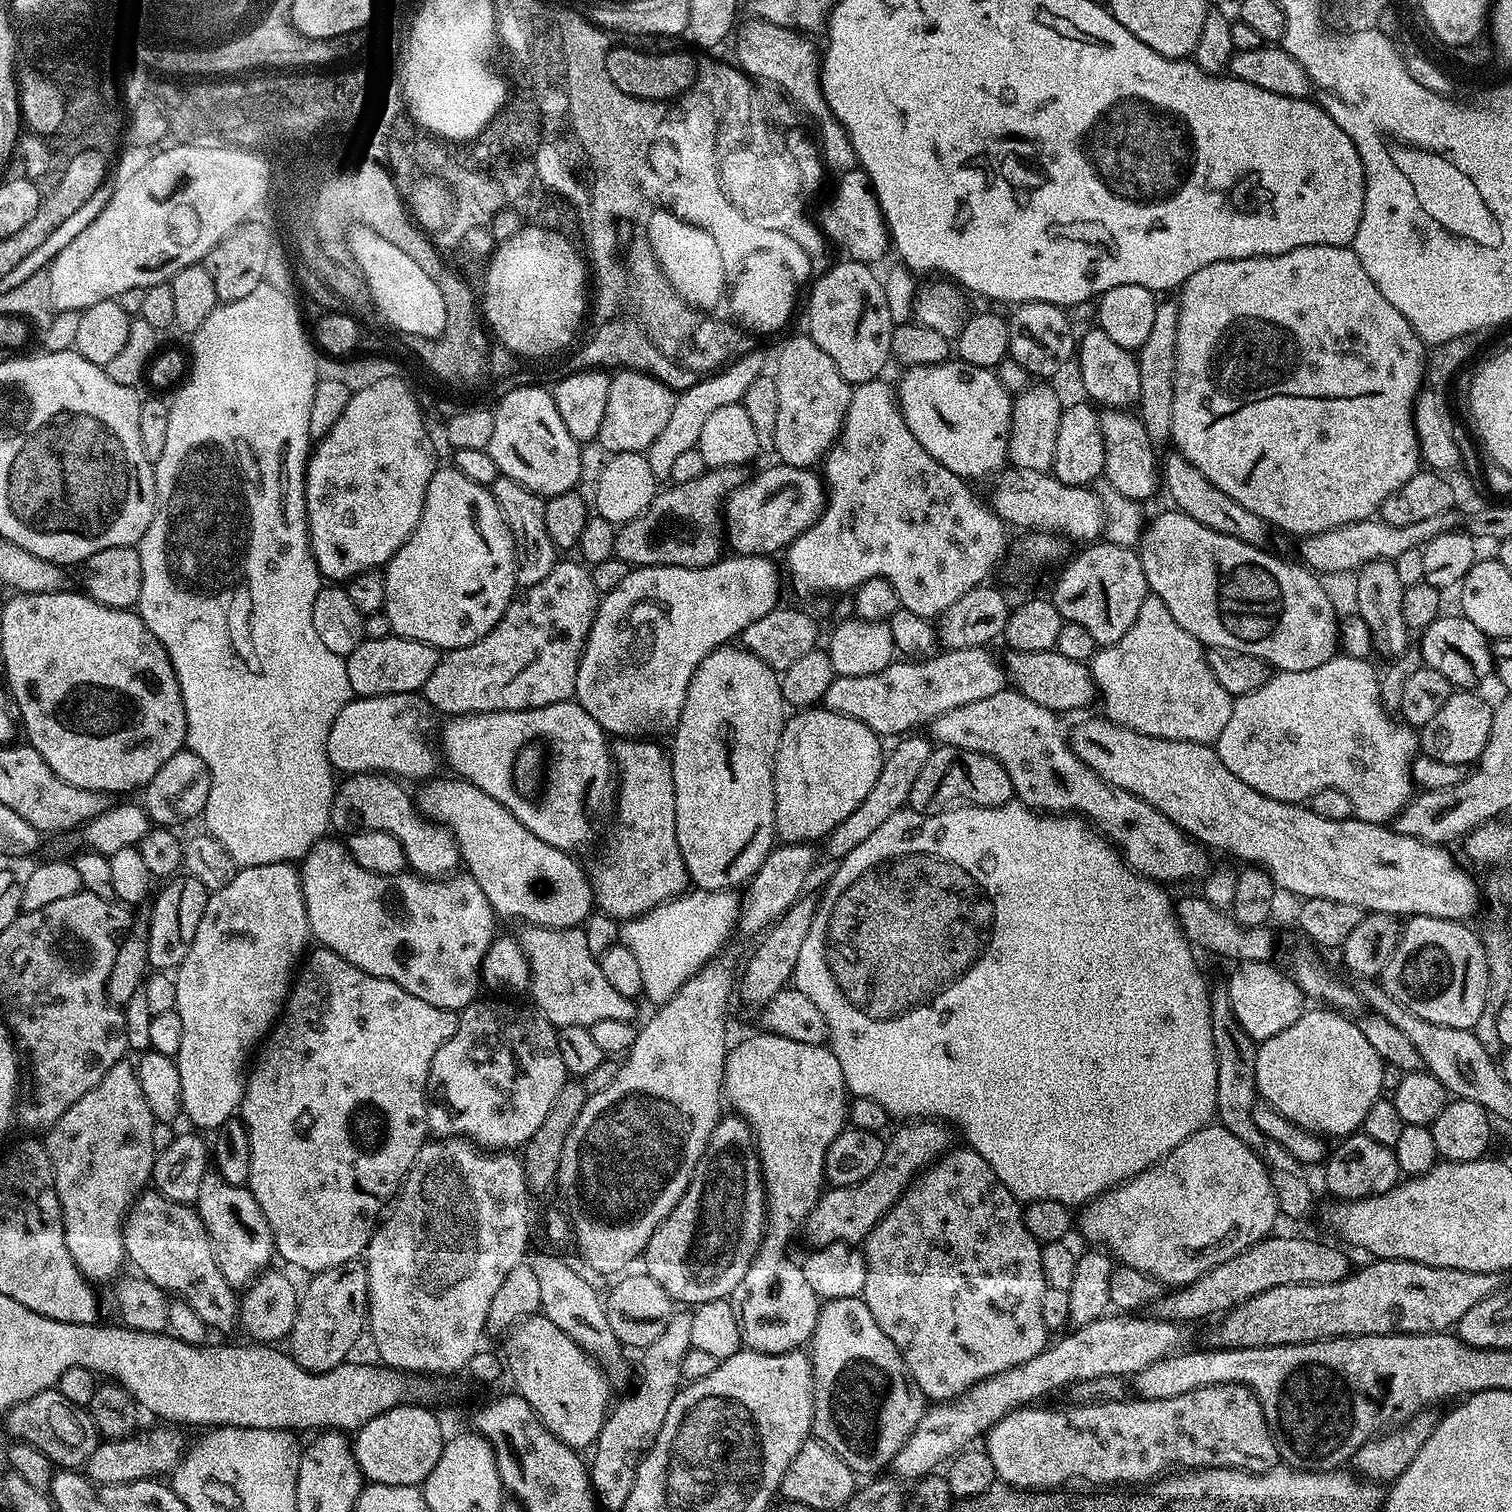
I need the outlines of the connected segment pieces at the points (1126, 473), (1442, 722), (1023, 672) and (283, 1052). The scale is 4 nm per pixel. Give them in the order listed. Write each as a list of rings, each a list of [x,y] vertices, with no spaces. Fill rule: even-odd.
[[[1104,410],[1099,413],[1100,433],[1104,443],[1103,479],[1118,494],[1131,500],[1147,502],[1158,492],[1158,456],[1153,451],[1152,440],[1146,434],[1139,415],[1128,410]]]
[[[1472,690],[1453,691],[1452,697],[1426,722],[1418,732],[1418,744],[1423,755],[1437,759],[1439,762],[1472,766],[1477,763],[1490,738],[1493,705],[1487,704]]]
[[[1013,652],[1002,660],[1006,680],[1015,691],[1020,692],[1030,702],[1038,702],[1038,706],[1046,706],[1046,710],[1057,714],[1076,712],[1087,706],[1091,700],[1097,699],[1096,684],[1092,681],[1091,667],[1083,660],[1066,658],[1066,654],[1050,652]]]
[[[323,946],[314,948],[307,953],[291,985],[278,1023],[271,1029],[270,1035],[259,1049],[260,1057],[258,1052],[247,1073],[244,1096],[240,1100],[238,1109],[239,1119],[244,1121],[250,1140],[250,1174],[246,1187],[258,1202],[270,1226],[272,1242],[279,1259],[281,1256],[286,1263],[301,1268],[302,1271],[308,1272],[307,1274],[330,1270],[330,1266],[342,1266],[342,1262],[355,1260],[365,1251],[368,1240],[378,1224],[376,1215],[380,1211],[383,1213],[389,1201],[397,1195],[405,1176],[411,1170],[415,1155],[429,1139],[426,1114],[428,1071],[434,1062],[434,1054],[438,1054],[438,1050],[454,1034],[458,1019],[453,1009],[430,1006],[430,1002],[422,1002],[422,998],[414,998],[414,994],[402,990],[402,986],[398,986],[392,980],[383,980],[380,976],[371,976],[361,968],[355,968],[337,952],[331,952],[329,948]]]

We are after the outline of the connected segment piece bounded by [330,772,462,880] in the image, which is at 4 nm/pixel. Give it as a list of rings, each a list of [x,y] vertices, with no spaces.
[[[365,772],[341,780],[344,781],[341,784],[339,781],[332,793],[330,824],[333,829],[337,828],[343,834],[385,832],[398,838],[407,867],[415,875],[429,880],[451,877],[461,867],[460,847],[452,837],[451,830],[428,819],[420,811],[417,801],[408,797],[408,792],[404,789],[407,787],[399,779],[379,772]]]

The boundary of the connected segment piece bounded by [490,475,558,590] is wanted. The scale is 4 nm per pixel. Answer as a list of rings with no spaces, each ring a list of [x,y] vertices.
[[[497,475],[490,491],[508,523],[512,541],[516,543],[516,587],[520,590],[533,588],[558,563],[558,550],[554,542],[550,542],[550,533],[546,531],[545,497],[534,495],[518,482],[502,475]]]

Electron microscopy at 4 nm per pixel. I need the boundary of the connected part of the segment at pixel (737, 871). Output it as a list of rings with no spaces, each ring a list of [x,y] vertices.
[[[743,646],[716,648],[709,656],[702,658],[702,662],[690,678],[690,686],[686,690],[686,702],[682,706],[680,720],[676,723],[674,735],[671,737],[673,740],[670,755],[672,757],[672,773],[674,774],[674,798],[676,799],[676,837],[684,859],[684,869],[688,872],[688,879],[697,889],[705,892],[727,892],[747,885],[774,847],[777,835],[776,799],[774,798],[772,772],[776,769],[776,751],[780,745],[782,730],[786,723],[784,712],[786,713],[786,705],[782,698],[780,677],[776,669],[771,668],[766,662],[762,662],[753,652],[749,652]]]

